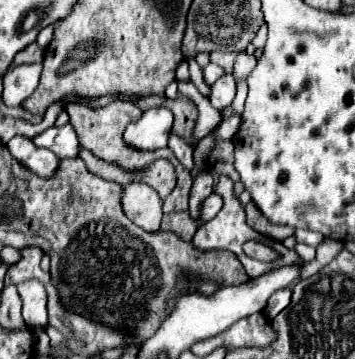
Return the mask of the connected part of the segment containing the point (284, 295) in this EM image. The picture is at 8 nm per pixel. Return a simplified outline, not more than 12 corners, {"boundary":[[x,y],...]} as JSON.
{"boundary":[[292,289],[276,291],[268,299],[264,313],[274,319],[288,307]]}

